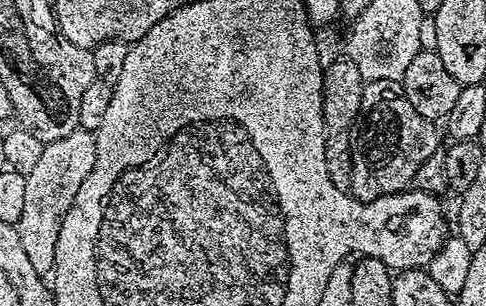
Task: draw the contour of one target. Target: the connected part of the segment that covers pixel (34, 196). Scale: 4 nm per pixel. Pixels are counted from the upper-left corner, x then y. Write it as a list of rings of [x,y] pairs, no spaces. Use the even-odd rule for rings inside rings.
[[[78,127],[67,138],[59,138],[45,145],[43,154],[39,154],[39,162],[29,172],[24,173],[23,212],[19,214],[16,228],[19,243],[23,246],[27,259],[42,274],[53,271],[55,262],[55,242],[59,240],[61,219],[73,205],[79,186],[91,174],[91,166],[95,164],[97,141],[92,131]]]

